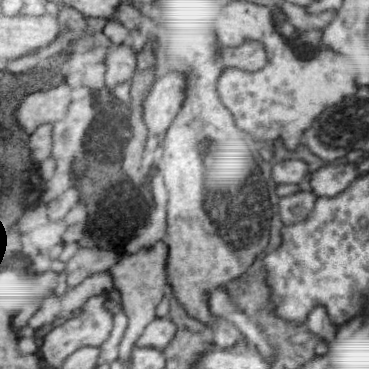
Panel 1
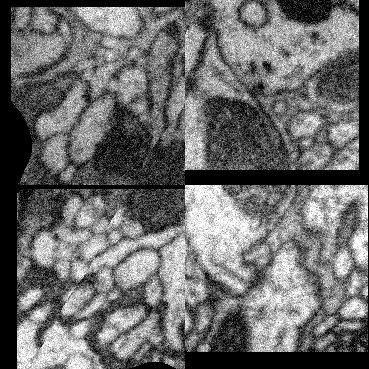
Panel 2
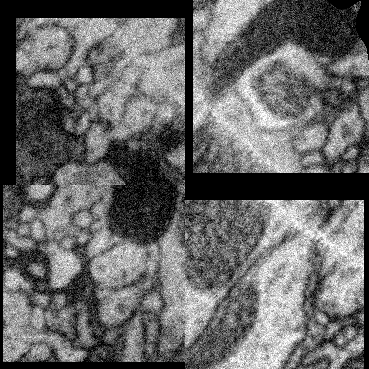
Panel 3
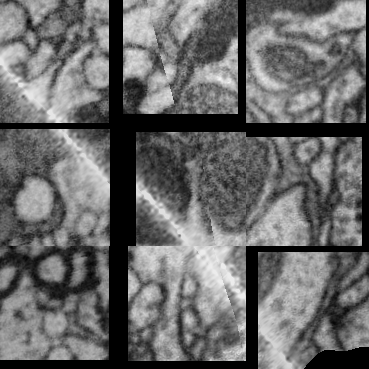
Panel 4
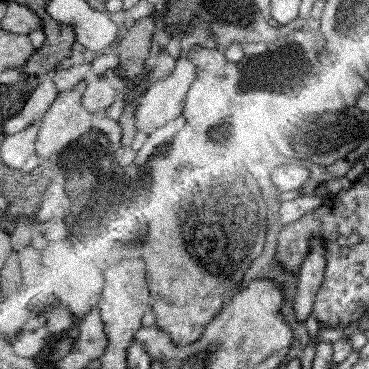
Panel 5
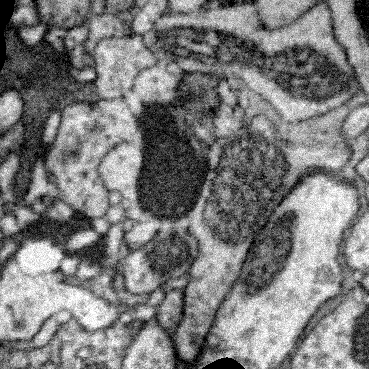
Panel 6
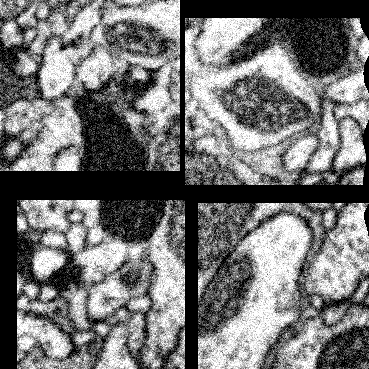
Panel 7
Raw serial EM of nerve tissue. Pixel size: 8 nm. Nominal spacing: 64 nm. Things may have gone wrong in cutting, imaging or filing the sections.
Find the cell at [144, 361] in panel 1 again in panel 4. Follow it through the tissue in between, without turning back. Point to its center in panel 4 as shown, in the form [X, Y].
[191, 330]

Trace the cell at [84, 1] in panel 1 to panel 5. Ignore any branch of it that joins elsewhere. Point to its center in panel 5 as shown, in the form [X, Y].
[97, 32]

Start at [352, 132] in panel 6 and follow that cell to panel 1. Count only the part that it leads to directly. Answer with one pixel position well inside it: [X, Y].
[292, 171]

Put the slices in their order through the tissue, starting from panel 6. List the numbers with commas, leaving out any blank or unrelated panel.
6, 7, 3, 4, 5, 2, 1

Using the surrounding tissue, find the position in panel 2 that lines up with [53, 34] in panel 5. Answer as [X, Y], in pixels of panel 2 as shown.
[88, 31]

